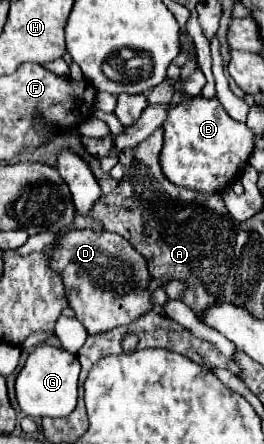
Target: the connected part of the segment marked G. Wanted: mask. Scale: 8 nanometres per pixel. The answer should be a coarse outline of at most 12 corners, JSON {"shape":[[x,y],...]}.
{"shape":[[38,345],[16,379],[28,417],[66,417],[78,357]]}

